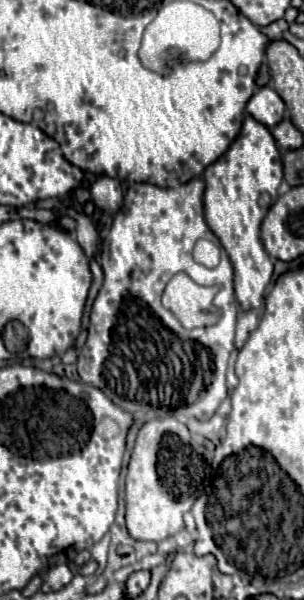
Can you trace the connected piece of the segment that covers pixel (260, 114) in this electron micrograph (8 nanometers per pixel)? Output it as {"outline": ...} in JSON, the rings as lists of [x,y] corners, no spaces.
{"outline":[[[262,86],[260,90],[256,90],[254,96],[248,100],[246,110],[268,128],[276,126],[286,114],[286,106],[272,86]]]}

